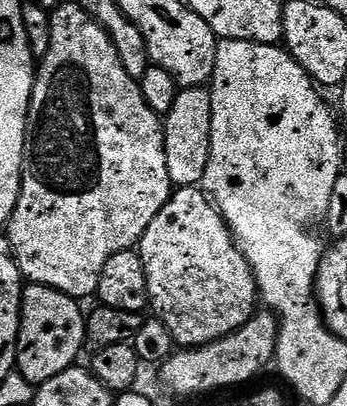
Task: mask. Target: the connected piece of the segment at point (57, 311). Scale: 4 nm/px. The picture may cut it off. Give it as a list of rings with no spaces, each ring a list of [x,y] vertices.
[[[33,283],[22,290],[22,314],[18,328],[16,371],[35,387],[48,383],[60,371],[71,368],[86,345],[86,313],[75,298],[52,287]]]

